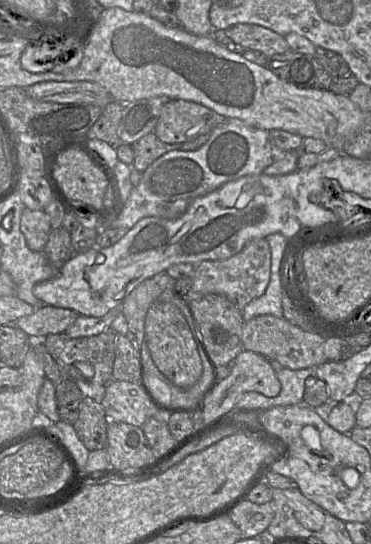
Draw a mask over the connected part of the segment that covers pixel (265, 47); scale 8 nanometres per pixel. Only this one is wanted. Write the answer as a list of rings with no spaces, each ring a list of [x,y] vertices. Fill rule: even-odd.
[[[240,23],[225,31],[235,49],[257,50],[267,58],[290,50],[285,37],[263,26]]]

